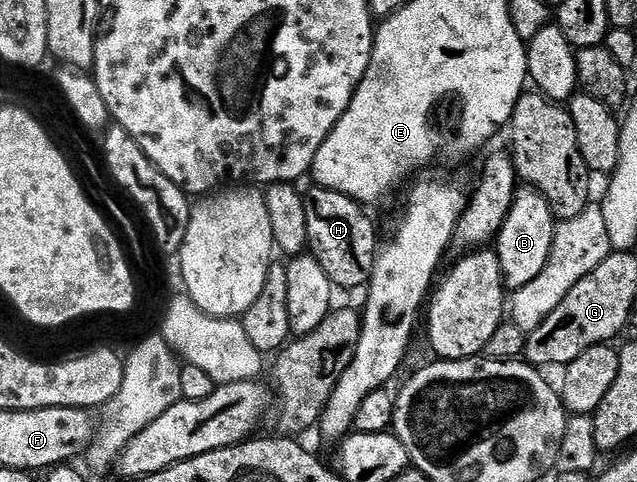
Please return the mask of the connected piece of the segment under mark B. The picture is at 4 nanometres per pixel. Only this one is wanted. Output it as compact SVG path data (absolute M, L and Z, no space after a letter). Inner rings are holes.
M516 188L515 202L497 238L503 283L508 290L516 291L525 287L545 269L546 261L550 257L550 248L553 247L556 224L557 219L549 203L536 189Z

